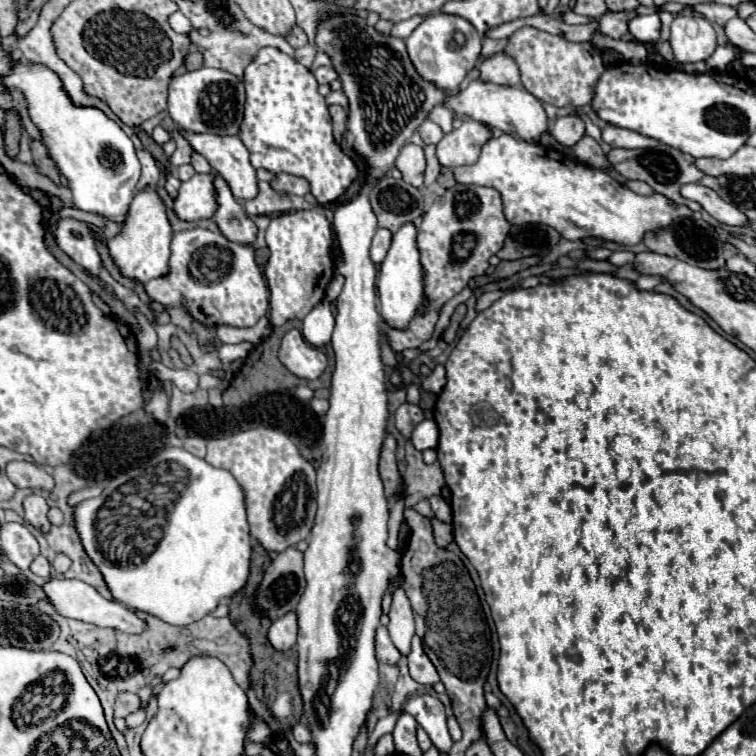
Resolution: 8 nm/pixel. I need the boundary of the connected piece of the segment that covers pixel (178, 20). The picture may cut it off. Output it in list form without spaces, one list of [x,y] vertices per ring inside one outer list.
[[[174,13],[170,15],[170,27],[176,31],[176,33],[190,33],[192,31],[192,23],[190,19],[186,19],[182,13]]]

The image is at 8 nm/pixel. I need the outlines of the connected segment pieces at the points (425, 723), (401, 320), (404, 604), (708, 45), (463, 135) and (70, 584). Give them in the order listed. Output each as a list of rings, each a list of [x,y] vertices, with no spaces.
[[[416,695],[410,697],[404,705],[404,711],[410,713],[420,727],[430,735],[432,743],[440,749],[440,753],[448,753],[452,747],[452,739],[446,727],[446,713],[444,705],[438,697],[432,695]]]
[[[404,223],[394,235],[388,255],[380,267],[378,277],[378,297],[380,297],[380,315],[382,319],[398,329],[404,329],[408,321],[414,317],[416,309],[422,303],[422,267],[420,267],[420,251],[416,243],[416,227],[414,223]]]
[[[396,577],[398,587],[392,591],[392,607],[390,607],[390,639],[398,647],[402,655],[410,653],[410,641],[414,637],[414,613],[412,605],[406,597],[406,591],[402,587],[402,577]]]
[[[678,13],[670,27],[670,45],[674,59],[684,63],[706,61],[716,51],[716,31],[712,23],[702,15]]]
[[[466,119],[462,127],[444,135],[444,139],[436,145],[436,155],[440,165],[444,167],[460,167],[476,163],[482,145],[492,139],[492,129],[482,125],[480,121]]]
[[[54,577],[42,585],[42,593],[46,595],[46,601],[62,615],[62,617],[72,617],[80,619],[84,623],[92,623],[98,627],[114,627],[126,633],[138,633],[144,629],[144,621],[140,621],[132,609],[124,607],[118,601],[108,601],[104,599],[94,587],[86,585],[84,581],[78,579],[64,579],[64,577]]]

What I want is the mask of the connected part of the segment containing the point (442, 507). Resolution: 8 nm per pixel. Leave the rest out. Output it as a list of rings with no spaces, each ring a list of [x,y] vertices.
[[[432,497],[430,503],[432,503],[434,515],[436,515],[440,521],[444,521],[444,523],[450,523],[450,521],[452,521],[452,511],[450,511],[450,507],[448,507],[448,503],[446,503],[444,499]]]

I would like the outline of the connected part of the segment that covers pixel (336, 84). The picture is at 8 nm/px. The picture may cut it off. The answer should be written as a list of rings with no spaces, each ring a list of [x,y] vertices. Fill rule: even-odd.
[[[338,79],[334,80],[333,82],[330,83],[331,87],[331,92],[329,95],[325,97],[326,103],[328,105],[333,105],[333,104],[339,104],[345,109],[348,108],[348,99],[344,95],[340,81]]]

